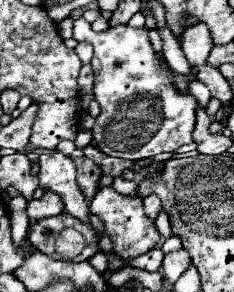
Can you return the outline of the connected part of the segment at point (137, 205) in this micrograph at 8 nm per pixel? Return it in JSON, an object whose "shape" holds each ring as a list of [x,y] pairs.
{"shape":[[[100,188],[98,194],[94,196],[92,204],[90,204],[92,214],[96,214],[104,226],[106,226],[106,234],[112,238],[114,242],[114,250],[118,252],[120,258],[128,260],[128,258],[136,258],[140,254],[146,254],[158,240],[160,234],[154,226],[154,220],[150,220],[144,214],[142,208],[142,198],[130,198],[130,196],[122,196],[118,194],[114,188]]]}

